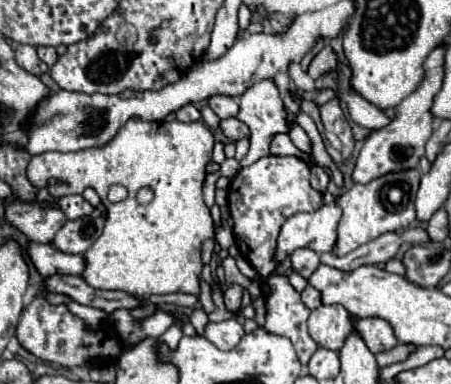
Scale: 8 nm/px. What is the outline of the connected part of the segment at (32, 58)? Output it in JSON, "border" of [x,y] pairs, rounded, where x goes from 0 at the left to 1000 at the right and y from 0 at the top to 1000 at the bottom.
{"border":[[[35,117],[35,159],[49,180],[58,180],[71,195],[93,195],[106,185],[102,164],[93,164],[80,143],[80,128],[71,117]]]}

